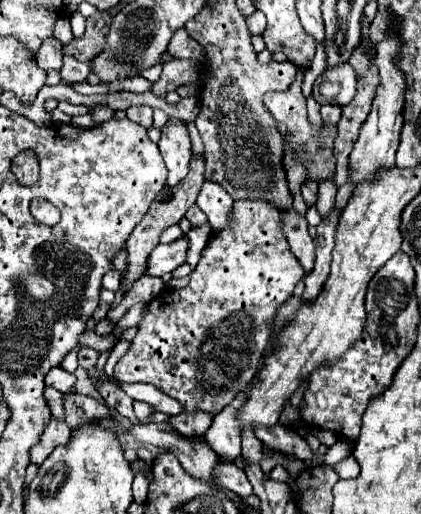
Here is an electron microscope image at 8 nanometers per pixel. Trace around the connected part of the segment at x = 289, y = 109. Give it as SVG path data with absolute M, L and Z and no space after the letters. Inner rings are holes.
M310 63L306 65L296 65L296 79L294 83L288 87L288 91L280 91L280 93L266 93L264 95L264 107L274 115L276 119L276 129L280 131L282 135L282 145L284 145L284 155L286 157L286 151L288 147L292 149L292 157L294 161L302 163L302 167L306 169L306 181L316 181L316 183L322 183L322 181L328 181L332 179L334 175L334 169L336 169L336 159L334 159L334 139L336 139L336 133L338 133L338 125L332 125L332 123L322 123L320 129L312 127L310 121L308 121L308 113L306 113L306 97L302 95L302 81L304 81L304 73L308 71ZM300 149L306 151L306 155L300 153Z

